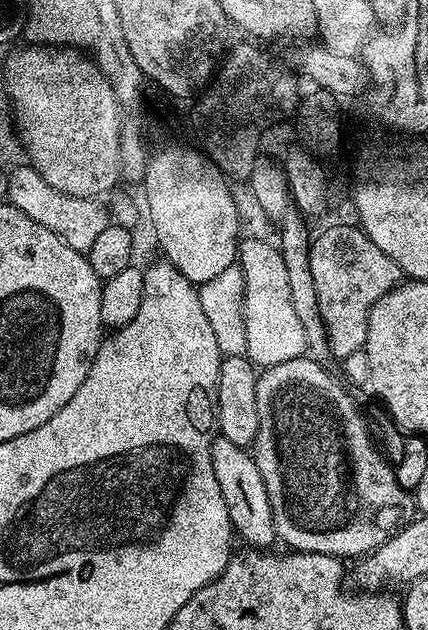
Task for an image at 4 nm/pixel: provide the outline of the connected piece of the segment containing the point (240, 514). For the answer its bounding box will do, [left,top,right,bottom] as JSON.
[212,436,277,547]

